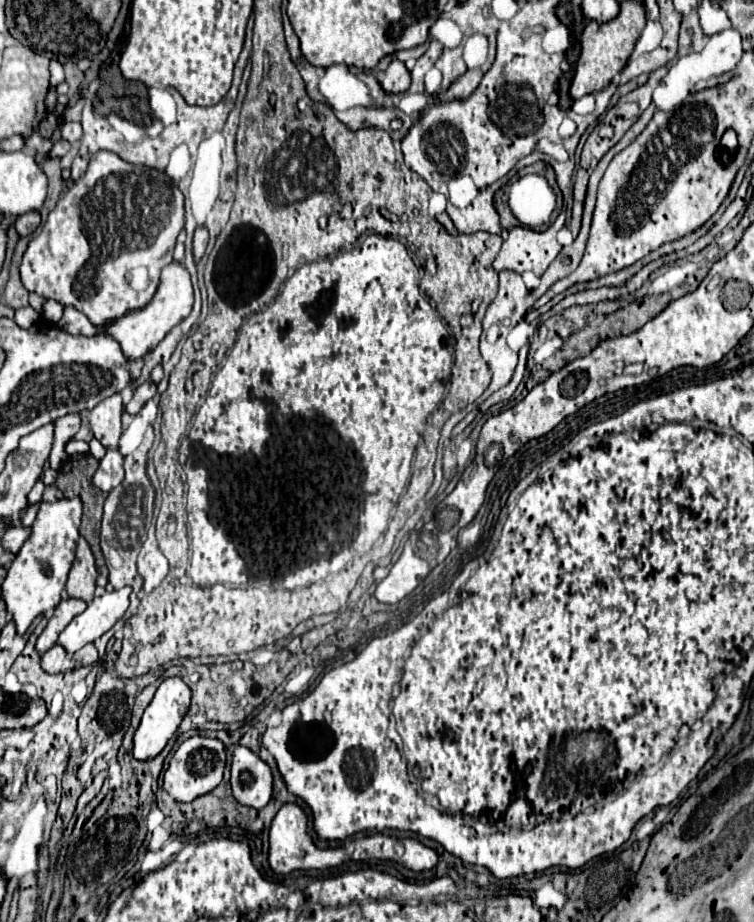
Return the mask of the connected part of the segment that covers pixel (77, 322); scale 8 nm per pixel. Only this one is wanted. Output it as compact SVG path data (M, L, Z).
M174 261L168 267L164 267L162 277L160 277L160 285L158 285L150 305L144 305L142 309L136 309L134 313L126 313L126 317L118 317L118 321L110 321L110 325L90 325L90 321L84 313L78 313L78 309L74 309L74 307L66 307L62 321L58 321L58 327L66 329L72 335L94 337L94 333L102 333L110 339L116 339L118 343L122 343L124 357L128 361L132 361L132 359L144 357L148 351L152 351L166 337L166 333L172 327L176 327L190 313L192 303L194 303L194 295L192 295L190 275L180 263Z

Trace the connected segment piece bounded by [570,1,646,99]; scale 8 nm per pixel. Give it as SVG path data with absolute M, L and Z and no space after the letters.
M622 1L618 17L608 23L598 25L596 21L590 21L582 33L582 51L580 51L576 73L572 79L570 97L580 99L588 93L596 93L604 89L626 65L644 25L646 25L646 15L644 15L644 7L638 1Z

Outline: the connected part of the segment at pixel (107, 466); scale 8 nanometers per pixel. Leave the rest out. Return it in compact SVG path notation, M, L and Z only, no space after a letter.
M108 449L106 455L104 455L104 459L100 461L98 471L92 477L94 485L98 489L102 489L102 491L110 491L110 489L118 487L122 483L122 479L124 479L124 467L122 467L122 463L124 463L124 457L120 455L120 451Z

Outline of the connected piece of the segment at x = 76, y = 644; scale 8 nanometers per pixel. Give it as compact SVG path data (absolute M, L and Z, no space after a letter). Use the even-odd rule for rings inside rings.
M124 587L118 591L110 591L110 593L106 591L104 595L94 597L88 609L76 615L66 625L66 629L58 637L58 643L68 653L76 653L86 643L92 643L98 637L102 637L126 613L130 591L132 591L130 587Z

